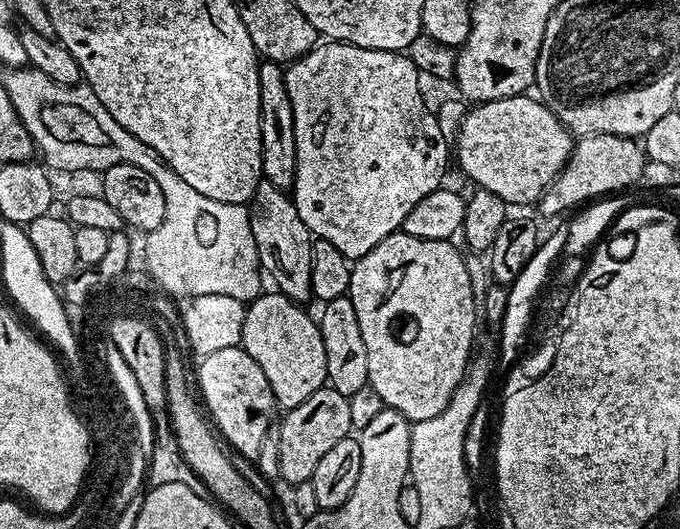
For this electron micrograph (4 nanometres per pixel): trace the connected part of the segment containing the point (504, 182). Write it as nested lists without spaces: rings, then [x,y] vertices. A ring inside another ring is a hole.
[[[525,94],[476,104],[467,113],[454,143],[455,157],[457,154],[460,158],[460,166],[473,180],[473,185],[498,194],[498,198],[502,198],[509,206],[528,204],[531,200],[532,203],[539,201],[544,189],[567,164],[574,147],[572,133],[560,123],[559,118],[539,99],[531,100],[530,97],[531,95]]]

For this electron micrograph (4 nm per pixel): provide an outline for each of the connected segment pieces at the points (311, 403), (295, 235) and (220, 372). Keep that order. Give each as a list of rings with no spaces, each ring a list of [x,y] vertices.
[[[322,387],[306,402],[287,409],[284,420],[279,421],[281,428],[280,473],[279,479],[286,484],[303,484],[311,481],[322,454],[327,454],[338,442],[349,439],[353,431],[350,422],[350,402],[347,396],[338,394],[338,390]]]
[[[261,182],[256,187],[250,207],[250,230],[254,234],[254,246],[258,246],[258,258],[261,269],[272,275],[278,291],[297,302],[311,301],[312,283],[312,241],[314,239],[308,227],[298,218],[298,210],[287,191],[275,188],[273,184]]]
[[[240,346],[217,350],[203,357],[199,364],[198,392],[211,423],[218,429],[219,435],[225,441],[228,439],[242,455],[256,458],[262,438],[274,420],[272,391],[270,382],[266,382],[266,374],[262,374],[262,366],[258,366],[258,362],[254,362],[254,358],[250,358],[250,354],[246,354]]]

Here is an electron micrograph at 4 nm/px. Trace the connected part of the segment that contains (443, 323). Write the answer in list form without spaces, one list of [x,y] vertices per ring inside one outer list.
[[[401,230],[389,234],[374,250],[351,265],[346,294],[354,302],[362,342],[366,342],[368,383],[387,407],[401,412],[410,422],[434,418],[446,410],[474,352],[472,331],[478,327],[474,294],[464,256],[454,245],[447,240],[414,238]]]

